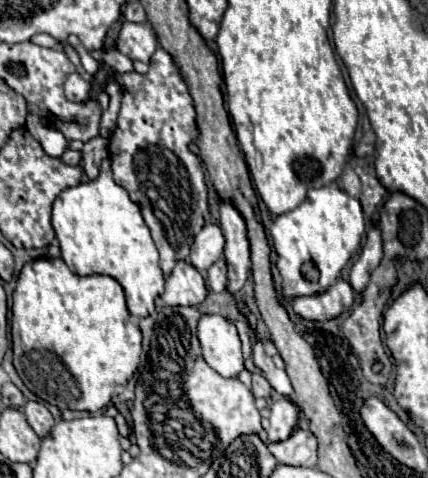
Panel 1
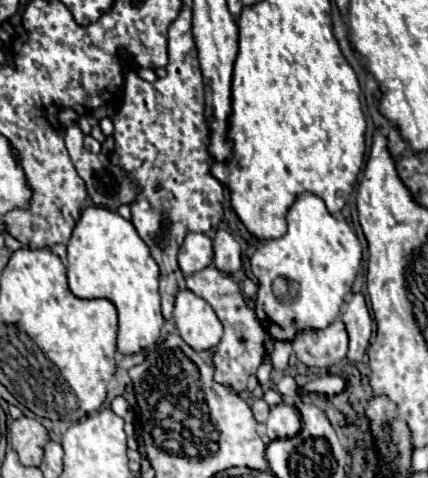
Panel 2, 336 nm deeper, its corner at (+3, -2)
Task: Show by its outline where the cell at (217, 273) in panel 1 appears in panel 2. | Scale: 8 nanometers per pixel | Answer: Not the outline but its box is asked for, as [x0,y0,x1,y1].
[213,230,242,274]

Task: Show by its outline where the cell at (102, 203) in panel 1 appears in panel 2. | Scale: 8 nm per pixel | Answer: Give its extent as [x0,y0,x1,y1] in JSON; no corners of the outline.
[67,206,163,354]

